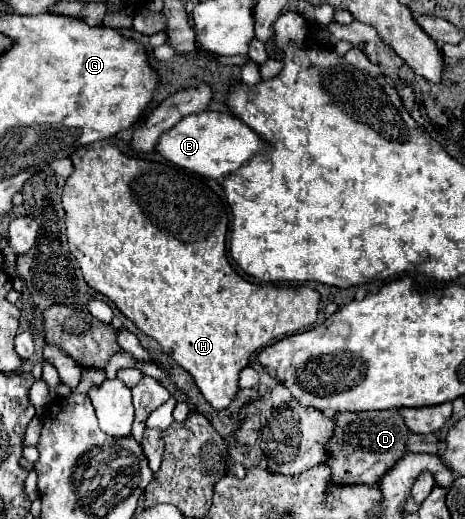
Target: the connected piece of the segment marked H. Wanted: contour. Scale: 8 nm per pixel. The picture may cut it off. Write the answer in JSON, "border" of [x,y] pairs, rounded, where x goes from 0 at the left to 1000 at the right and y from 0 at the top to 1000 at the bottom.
{"border":[[[224,279],[224,283],[206,283],[206,287],[163,287],[155,299],[155,314],[159,314],[159,333],[146,341],[138,368],[133,368],[133,383],[138,383],[138,407],[142,407],[142,453],[146,453],[146,476],[155,484],[155,491],[163,495],[181,541],[211,565],[219,565],[224,572],[232,572],[262,607],[271,607],[310,645],[335,653],[348,669],[353,680],[366,680],[370,692],[396,707],[413,726],[422,746],[430,750],[430,757],[439,761],[439,769],[465,788],[477,792],[486,788],[508,757],[512,757],[512,719],[538,699],[538,688],[546,676],[568,672],[568,665],[585,665],[589,657],[632,645],[641,638],[654,638],[658,630],[671,630],[680,622],[680,607],[684,607],[684,584],[688,584],[688,568],[680,557],[671,553],[602,553],[602,549],[581,549],[581,545],[538,545],[529,538],[520,538],[499,511],[486,499],[486,441],[490,441],[490,403],[482,395],[477,383],[469,383],[469,376],[439,356],[417,333],[396,329],[378,318],[348,318],[348,314],[327,314],[314,306],[297,306],[284,299],[267,299],[262,291],[254,291],[249,279]]]}

